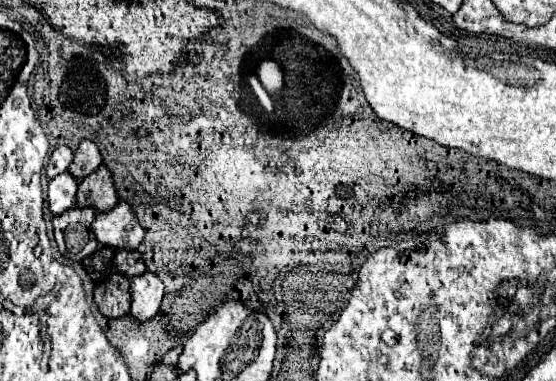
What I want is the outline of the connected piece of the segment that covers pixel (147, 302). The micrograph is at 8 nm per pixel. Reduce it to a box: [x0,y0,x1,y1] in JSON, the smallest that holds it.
[131,271,163,321]

